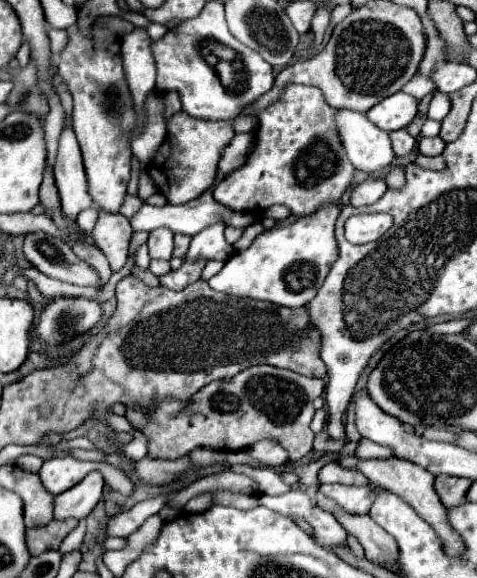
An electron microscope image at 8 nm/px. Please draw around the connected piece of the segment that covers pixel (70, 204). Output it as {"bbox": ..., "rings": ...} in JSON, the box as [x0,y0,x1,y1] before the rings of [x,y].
{"bbox":[53,128,93,222],"rings":[[[63,128],[59,138],[59,154],[53,168],[55,174],[55,186],[61,200],[63,218],[69,222],[77,220],[77,214],[81,210],[87,210],[93,200],[89,196],[87,188],[87,176],[83,170],[81,150],[75,138],[75,132],[71,128]]]}

